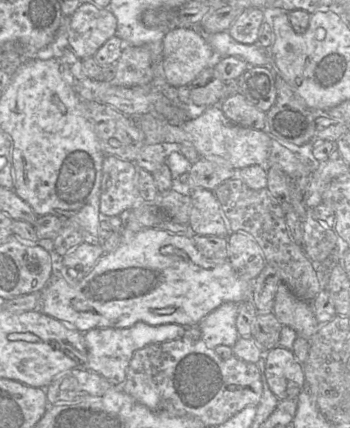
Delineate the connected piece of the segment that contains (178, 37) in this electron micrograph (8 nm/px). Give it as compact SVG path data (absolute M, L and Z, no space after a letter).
M175 27L164 36L162 66L165 81L170 86L188 86L205 68L214 67L219 59L195 27Z

